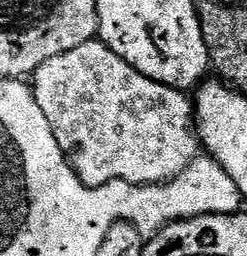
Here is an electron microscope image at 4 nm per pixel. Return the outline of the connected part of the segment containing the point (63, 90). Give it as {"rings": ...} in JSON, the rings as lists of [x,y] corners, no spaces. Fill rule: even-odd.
{"rings":[[[98,39],[85,42],[85,46],[77,46],[77,50],[71,50],[65,54],[59,54],[55,58],[49,58],[33,73],[33,91],[37,98],[37,106],[41,106],[41,111],[45,113],[45,118],[49,122],[49,130],[53,130],[53,138],[57,138],[57,146],[67,155],[67,161],[70,162],[71,168],[81,178],[81,182],[90,188],[105,186],[114,180],[124,180],[130,184],[164,184],[167,180],[172,180],[177,174],[185,171],[200,155],[201,145],[199,137],[195,131],[193,123],[193,104],[189,99],[186,91],[170,88],[161,82],[153,82],[145,78],[129,62],[125,62],[113,50],[109,50]]]}

